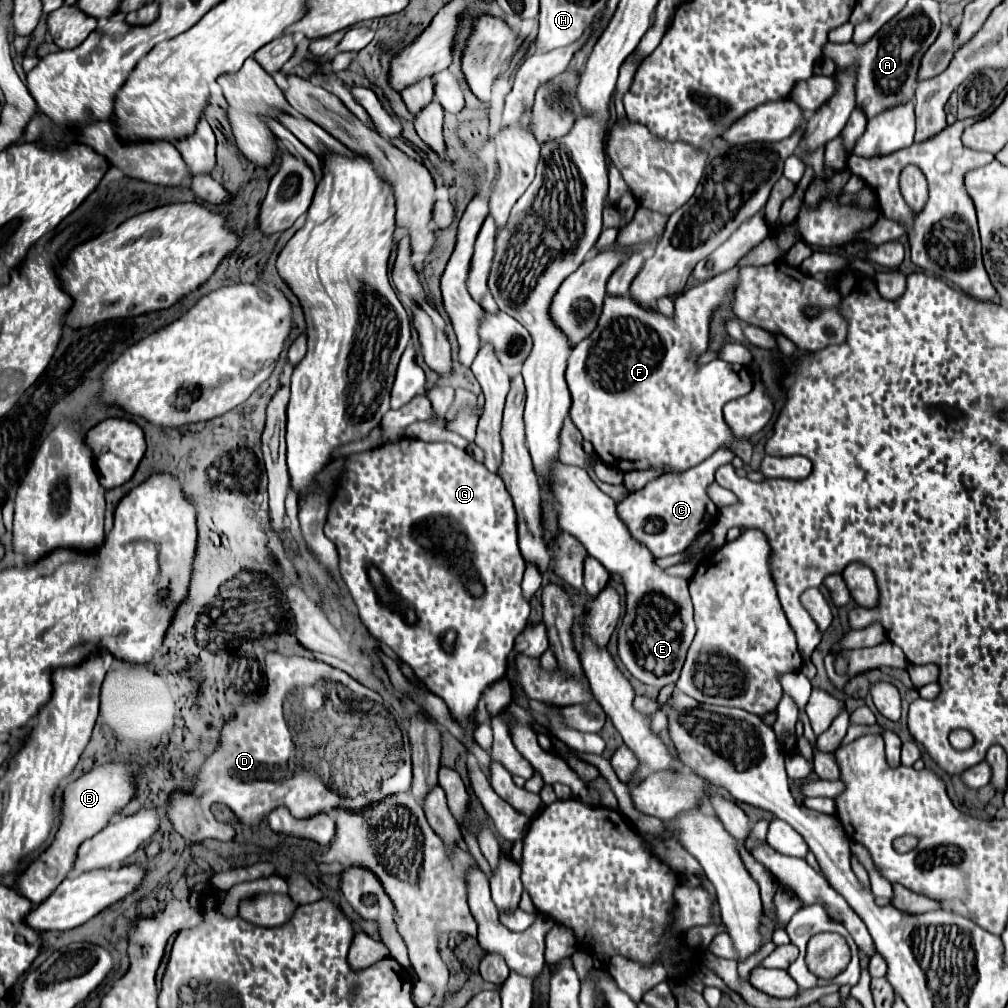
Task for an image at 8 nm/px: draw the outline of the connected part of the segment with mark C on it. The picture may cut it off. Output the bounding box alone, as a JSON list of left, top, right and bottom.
[616,448,734,558]

